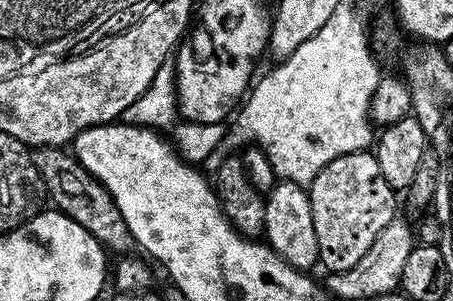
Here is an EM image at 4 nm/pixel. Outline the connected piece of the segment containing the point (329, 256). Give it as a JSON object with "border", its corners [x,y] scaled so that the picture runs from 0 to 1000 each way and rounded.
{"border":[[[792,498],[764,518],[746,518],[746,532],[728,532],[728,545],[720,545],[720,558],[711,558],[702,585],[693,585],[678,638],[693,718],[693,774],[702,784],[704,880],[717,884],[717,900],[724,904],[781,890],[781,877],[790,877],[790,864],[808,850],[817,811],[826,811],[834,771],[843,771],[843,757],[852,757],[852,744],[861,744],[861,731],[879,711],[876,635],[861,611],[852,611],[852,585],[843,585],[843,558],[834,558],[834,532],[821,505]]]}

